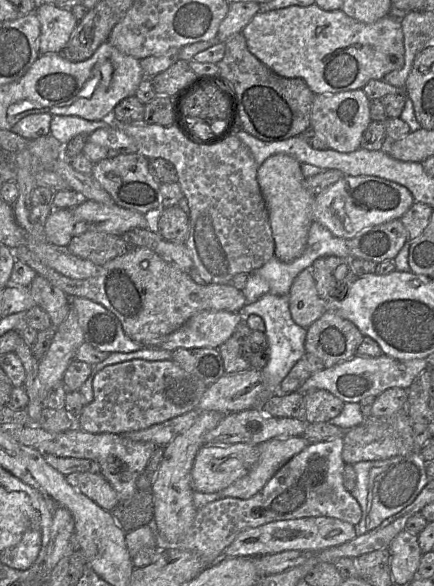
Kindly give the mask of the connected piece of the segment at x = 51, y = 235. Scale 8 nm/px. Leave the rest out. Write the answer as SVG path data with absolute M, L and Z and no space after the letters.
M54 209L44 224L46 241L56 246L66 247L72 238L86 231L88 225L75 219L71 209Z

